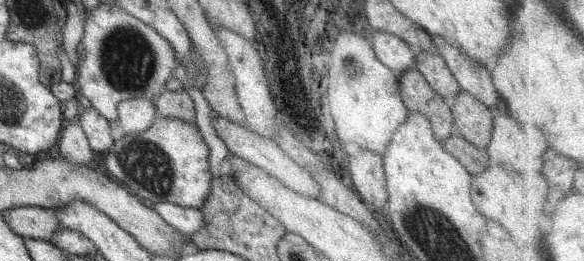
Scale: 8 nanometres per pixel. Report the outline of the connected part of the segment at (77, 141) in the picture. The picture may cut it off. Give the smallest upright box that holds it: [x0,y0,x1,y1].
[57,120,94,168]

